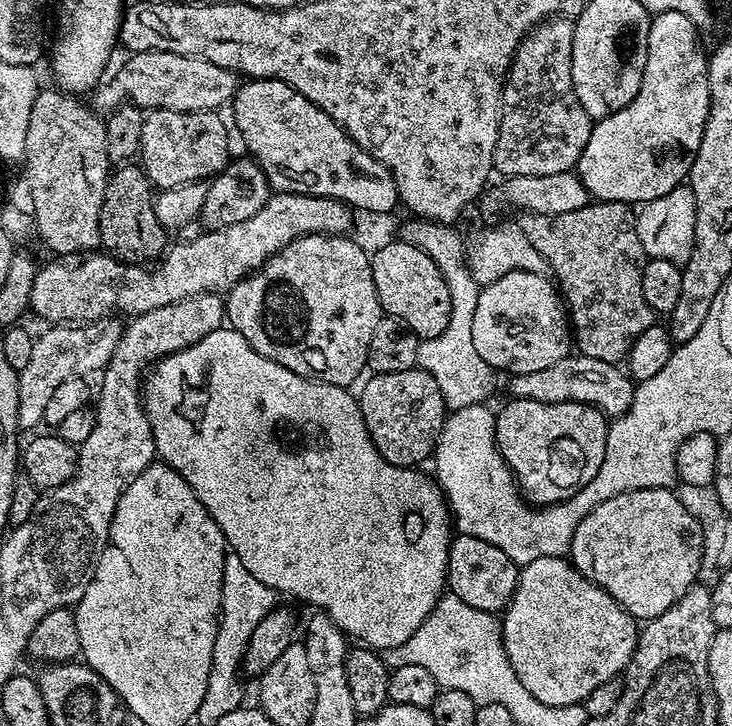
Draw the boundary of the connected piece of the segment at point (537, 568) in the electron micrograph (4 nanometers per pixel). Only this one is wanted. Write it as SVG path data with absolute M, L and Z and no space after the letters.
M564 556L534 558L534 562L523 565L523 567L519 569L516 588L512 592L511 600L508 601L508 607L503 609L502 612L504 653L508 655L510 666L516 671L516 677L522 682L522 686L526 686L526 690L530 690L530 694L534 694L534 698L538 698L538 702L542 702L551 708L580 704L584 702L584 699L586 699L599 684L604 684L607 680L614 679L615 676L617 679L617 677L623 673L625 666L630 662L630 658L636 653L637 635L638 624L634 617L632 617L609 592L602 590L593 580L588 579L584 573L579 572L579 570L573 566L571 559L565 558Z

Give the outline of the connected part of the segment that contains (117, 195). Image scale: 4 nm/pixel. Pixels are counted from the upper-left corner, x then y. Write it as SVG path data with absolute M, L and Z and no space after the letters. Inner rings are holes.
M124 162L117 168L120 169L117 172L115 169L109 175L104 191L100 211L100 242L103 251L115 256L117 260L123 260L126 264L148 266L164 255L169 243L169 233L158 222L152 209L154 188L148 183L143 167Z

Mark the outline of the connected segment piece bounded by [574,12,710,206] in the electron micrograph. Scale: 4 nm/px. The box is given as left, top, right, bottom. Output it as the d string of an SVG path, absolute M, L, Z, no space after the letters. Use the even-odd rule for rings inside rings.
M658 12L649 19L642 86L625 108L593 123L590 138L574 169L593 201L621 200L632 206L635 200L647 202L662 198L662 194L670 194L670 190L681 187L689 179L710 110L708 56L700 49L696 33L697 26L686 14Z

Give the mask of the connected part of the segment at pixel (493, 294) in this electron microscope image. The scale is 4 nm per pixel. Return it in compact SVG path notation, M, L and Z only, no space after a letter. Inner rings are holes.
M515 271L498 278L493 284L483 285L478 306L474 310L472 333L478 358L482 358L482 362L501 373L504 371L508 372L507 374L517 374L545 370L570 352L570 320L566 315L562 297L557 285L547 275L539 272Z

